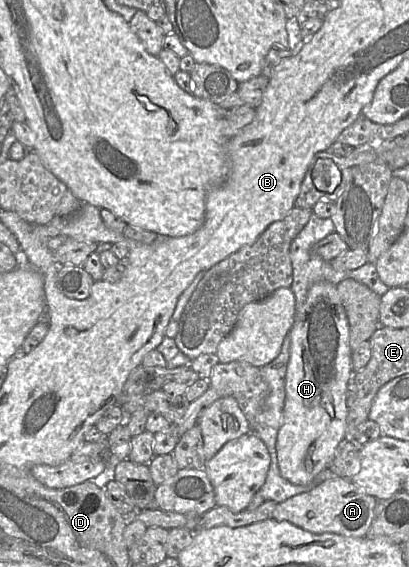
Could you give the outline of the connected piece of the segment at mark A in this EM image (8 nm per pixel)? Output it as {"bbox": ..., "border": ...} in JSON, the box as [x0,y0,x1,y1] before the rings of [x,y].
{"bbox":[272,476,378,537],"border":[[[335,476],[307,492],[277,503],[272,519],[288,521],[314,534],[334,533],[346,537],[365,537],[376,515],[378,500],[350,479]]]}

